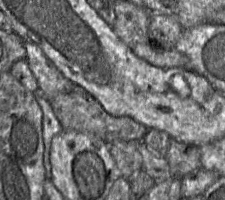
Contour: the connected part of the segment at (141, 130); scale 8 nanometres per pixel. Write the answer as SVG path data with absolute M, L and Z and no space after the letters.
M74 86L67 93L54 96L49 103L63 130L89 135L103 141L108 146L117 142L142 142L148 130L130 117L110 115L95 98L79 86Z

